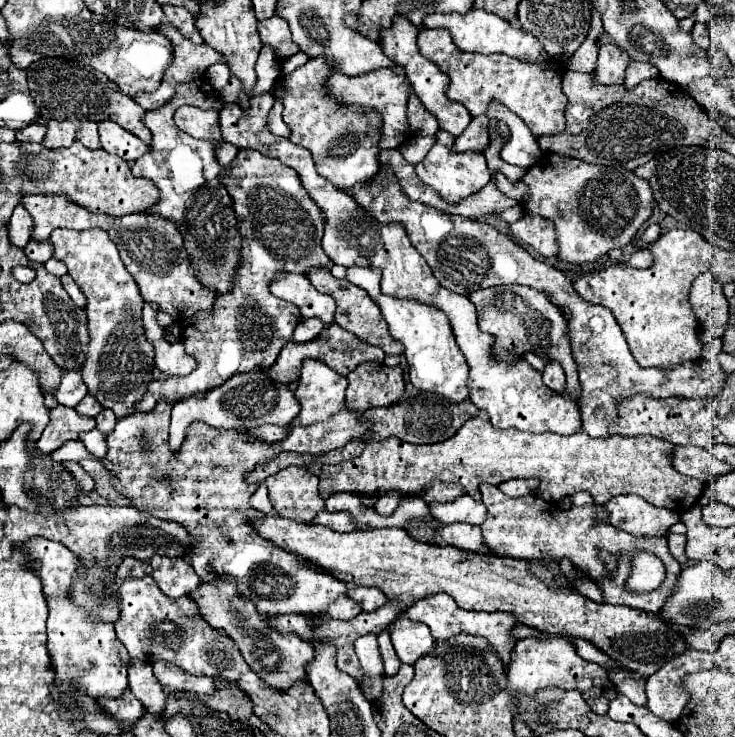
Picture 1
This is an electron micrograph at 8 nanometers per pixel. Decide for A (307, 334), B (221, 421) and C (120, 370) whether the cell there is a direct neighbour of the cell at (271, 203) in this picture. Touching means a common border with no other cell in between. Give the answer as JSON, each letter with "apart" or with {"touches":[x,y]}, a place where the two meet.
{"A":{"touches":[295,327]},"B":{"touches":[232,376]},"C":{"touches":[144,392]}}

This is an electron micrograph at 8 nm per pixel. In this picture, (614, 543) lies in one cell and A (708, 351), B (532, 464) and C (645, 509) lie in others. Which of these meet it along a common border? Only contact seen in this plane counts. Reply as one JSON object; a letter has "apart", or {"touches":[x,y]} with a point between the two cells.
{"A":"apart","B":{"touches":[486,483]},"C":{"touches":[628,532]}}

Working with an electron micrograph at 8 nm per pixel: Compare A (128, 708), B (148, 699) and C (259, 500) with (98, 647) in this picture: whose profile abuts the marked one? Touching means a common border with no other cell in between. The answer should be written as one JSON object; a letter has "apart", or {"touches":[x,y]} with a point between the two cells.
{"A":{"touches":[113,697]},"B":{"touches":[127,673]},"C":"apart"}

